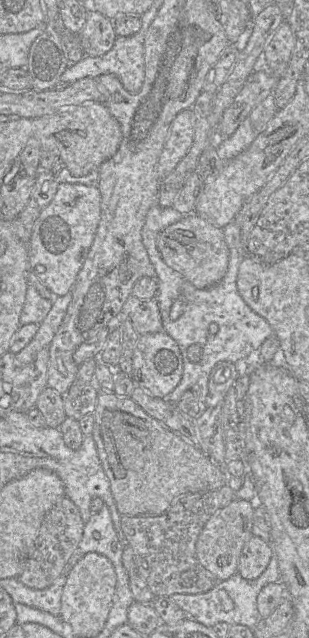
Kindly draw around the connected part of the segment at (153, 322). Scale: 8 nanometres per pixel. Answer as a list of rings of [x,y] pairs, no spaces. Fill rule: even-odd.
[[[130,295],[122,307],[122,317],[128,318],[139,335],[163,331],[160,310],[155,297],[148,300]]]

